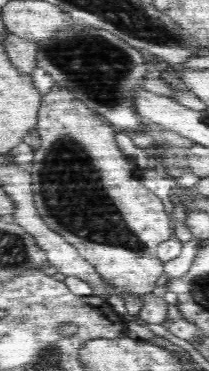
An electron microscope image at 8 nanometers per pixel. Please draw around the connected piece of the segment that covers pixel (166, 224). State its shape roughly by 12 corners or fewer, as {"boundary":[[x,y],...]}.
{"boundary":[[66,90],[41,99],[39,218],[134,295],[174,237],[116,131]]}

